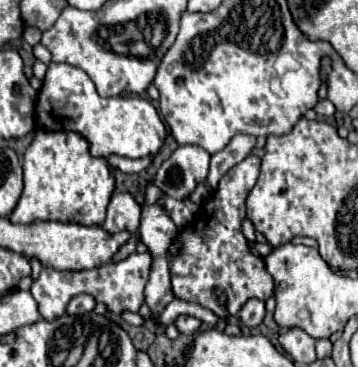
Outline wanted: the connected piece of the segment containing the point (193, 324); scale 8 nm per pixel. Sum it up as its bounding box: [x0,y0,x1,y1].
[175,315,201,335]

